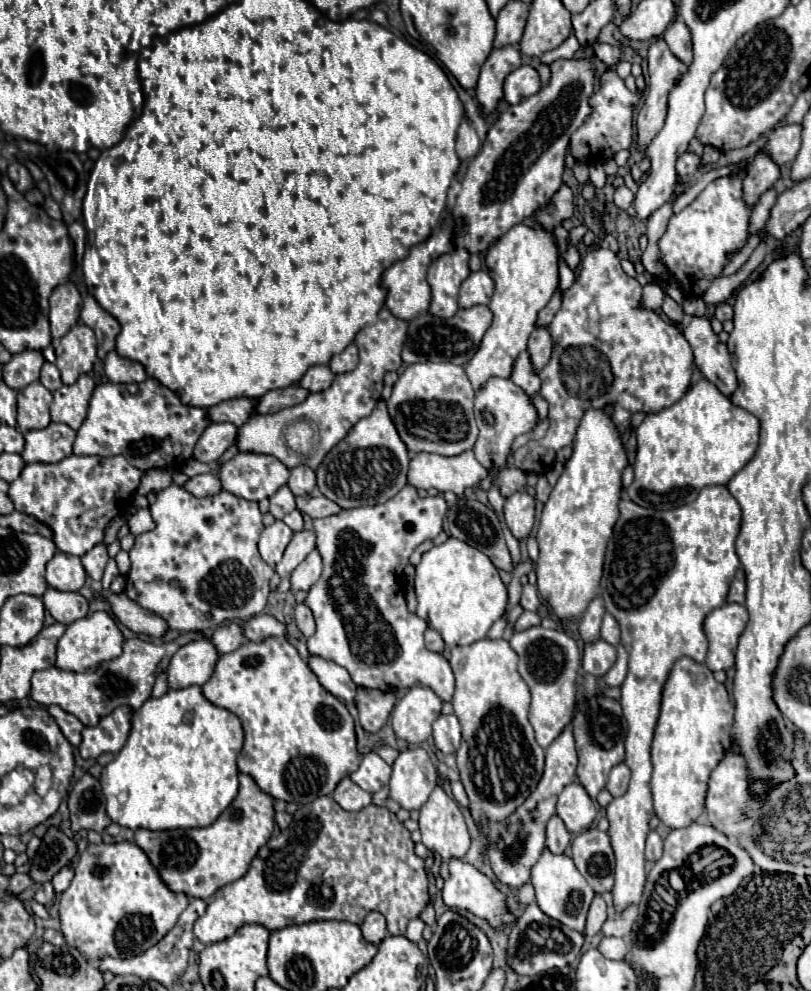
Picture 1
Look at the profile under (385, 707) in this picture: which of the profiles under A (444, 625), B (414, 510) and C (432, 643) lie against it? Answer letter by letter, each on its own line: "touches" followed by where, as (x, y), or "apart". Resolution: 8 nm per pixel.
A: apart
B: touches (377, 690)
C: apart

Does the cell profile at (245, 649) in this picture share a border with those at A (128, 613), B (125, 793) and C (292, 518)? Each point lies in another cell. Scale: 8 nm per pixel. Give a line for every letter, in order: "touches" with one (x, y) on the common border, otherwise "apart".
A: apart
B: touches (234, 715)
C: apart

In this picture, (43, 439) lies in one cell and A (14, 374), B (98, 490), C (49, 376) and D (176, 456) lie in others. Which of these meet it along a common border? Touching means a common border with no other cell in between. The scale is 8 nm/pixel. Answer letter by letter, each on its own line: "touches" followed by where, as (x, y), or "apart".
A: apart
B: touches (49, 462)
C: apart
D: touches (74, 442)

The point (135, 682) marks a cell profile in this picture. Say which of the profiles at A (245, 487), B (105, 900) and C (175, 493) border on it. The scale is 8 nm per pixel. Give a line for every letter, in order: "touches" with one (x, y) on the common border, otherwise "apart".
A: apart
B: apart
C: touches (192, 632)

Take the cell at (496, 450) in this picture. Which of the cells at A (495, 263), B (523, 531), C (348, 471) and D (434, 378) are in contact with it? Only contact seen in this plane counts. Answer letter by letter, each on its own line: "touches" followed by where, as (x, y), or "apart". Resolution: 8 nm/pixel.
A: touches (491, 377)
B: apart
C: apart
D: touches (475, 421)

